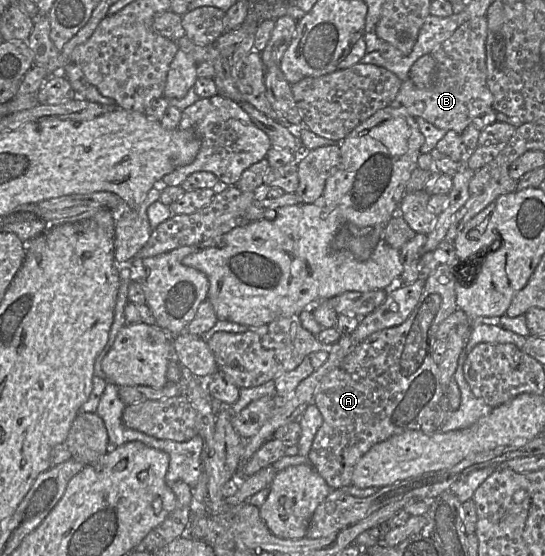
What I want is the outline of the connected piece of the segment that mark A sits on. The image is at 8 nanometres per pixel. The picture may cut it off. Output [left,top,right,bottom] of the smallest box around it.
[308,251,468,489]

